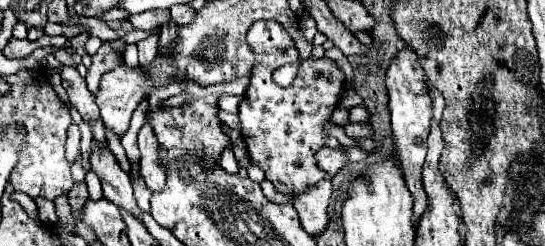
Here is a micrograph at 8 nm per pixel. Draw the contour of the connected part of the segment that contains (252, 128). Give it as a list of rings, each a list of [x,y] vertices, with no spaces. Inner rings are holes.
[[[308,57],[288,89],[278,87],[270,75],[272,69],[268,71],[260,63],[254,65],[250,85],[238,111],[242,123],[240,133],[252,163],[264,169],[266,179],[272,181],[280,193],[304,193],[308,185],[328,179],[328,175],[318,169],[314,153],[324,147],[326,133],[322,131],[322,125],[344,91],[344,73],[328,57]]]

